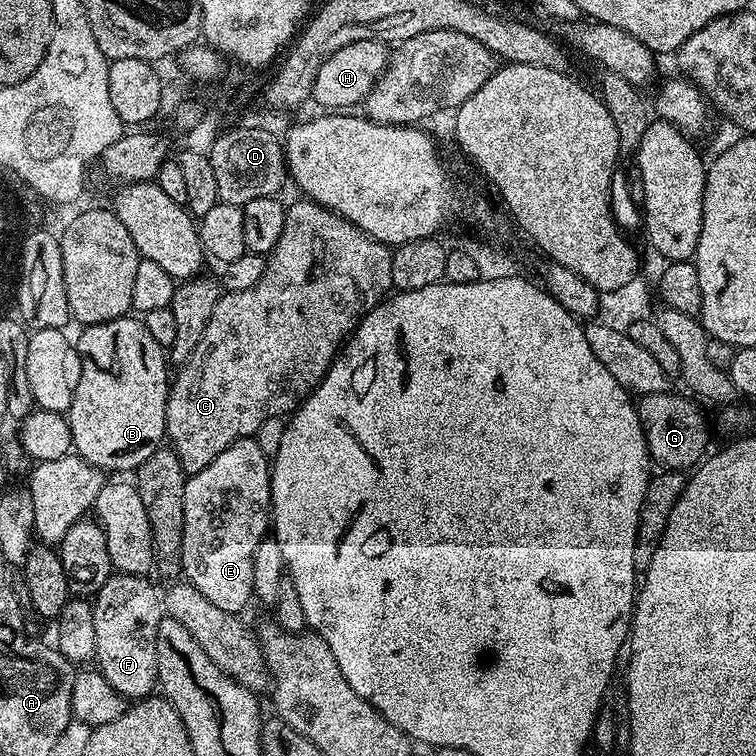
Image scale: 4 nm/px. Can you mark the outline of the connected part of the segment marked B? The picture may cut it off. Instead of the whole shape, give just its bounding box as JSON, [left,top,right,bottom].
[66,314,170,474]

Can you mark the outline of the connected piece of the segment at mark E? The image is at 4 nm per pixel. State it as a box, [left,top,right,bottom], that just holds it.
[182,436,272,613]

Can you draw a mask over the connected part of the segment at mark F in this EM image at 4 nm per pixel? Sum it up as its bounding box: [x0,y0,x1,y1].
[91,572,166,698]

